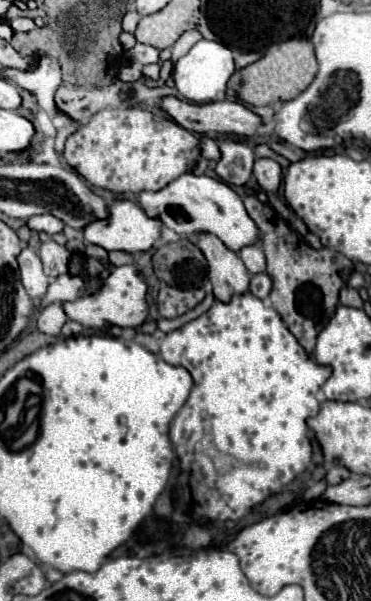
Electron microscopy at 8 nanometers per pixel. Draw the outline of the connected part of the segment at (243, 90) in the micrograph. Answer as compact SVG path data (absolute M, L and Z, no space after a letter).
M305 37L301 45L279 45L279 47L267 49L259 61L251 63L245 69L239 69L233 75L235 79L239 79L239 85L229 81L229 89L237 95L239 101L245 101L249 105L279 105L279 103L291 101L303 89L307 89L315 73L317 73L315 53L313 53L313 47L309 45L309 37Z

